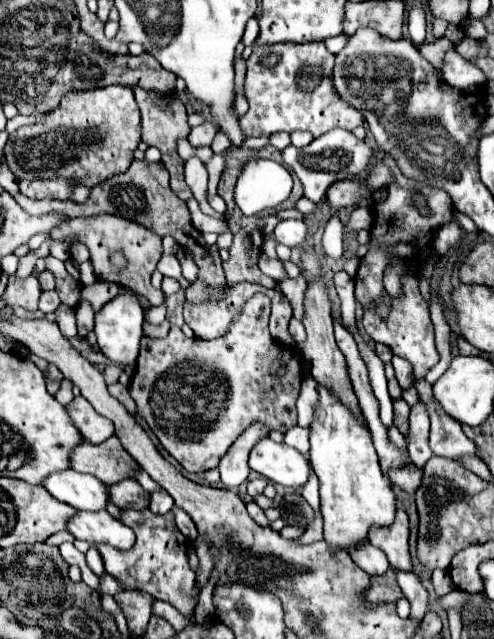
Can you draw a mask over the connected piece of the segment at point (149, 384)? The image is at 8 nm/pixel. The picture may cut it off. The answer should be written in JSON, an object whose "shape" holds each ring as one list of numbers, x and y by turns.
{"shape":[[254,294,234,318,230,330,216,340,186,338,178,326,162,340,142,338,140,356,130,382,130,396,136,402,136,414,146,420,164,450,192,474,202,474,218,466,220,458,254,420,260,420,268,430,286,434,296,424,296,398,302,382,302,356,296,348,278,346,268,332,270,298]]}

